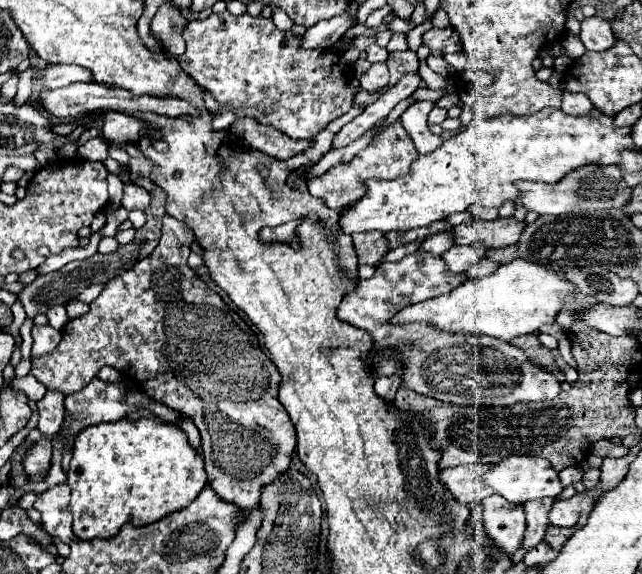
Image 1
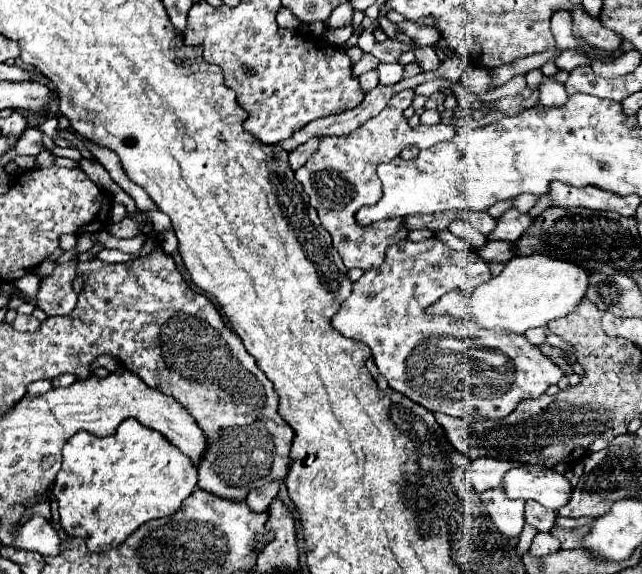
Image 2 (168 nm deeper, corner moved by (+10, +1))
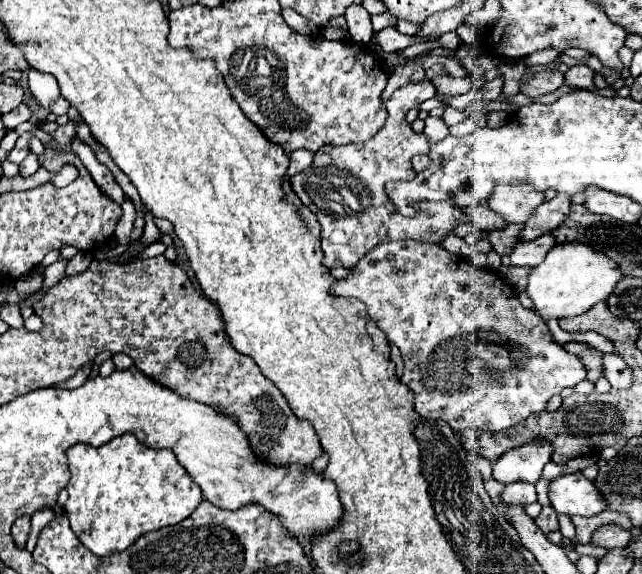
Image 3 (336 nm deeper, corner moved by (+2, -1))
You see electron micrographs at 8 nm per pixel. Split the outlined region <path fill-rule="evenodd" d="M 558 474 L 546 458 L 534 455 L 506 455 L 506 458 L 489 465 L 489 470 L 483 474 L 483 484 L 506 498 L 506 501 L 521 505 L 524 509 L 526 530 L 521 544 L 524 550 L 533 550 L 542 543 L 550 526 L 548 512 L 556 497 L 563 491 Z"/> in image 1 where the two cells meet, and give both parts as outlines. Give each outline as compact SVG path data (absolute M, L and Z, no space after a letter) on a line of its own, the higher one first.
M506 455L506 458L489 465L489 470L483 474L483 484L493 492L506 498L506 501L521 505L529 500L540 498L555 498L563 491L558 471L553 470L551 462L546 458L534 455Z
M545 497L521 504L526 520L526 530L521 544L524 550L533 550L542 543L544 534L550 526L548 512L554 501L555 498Z

